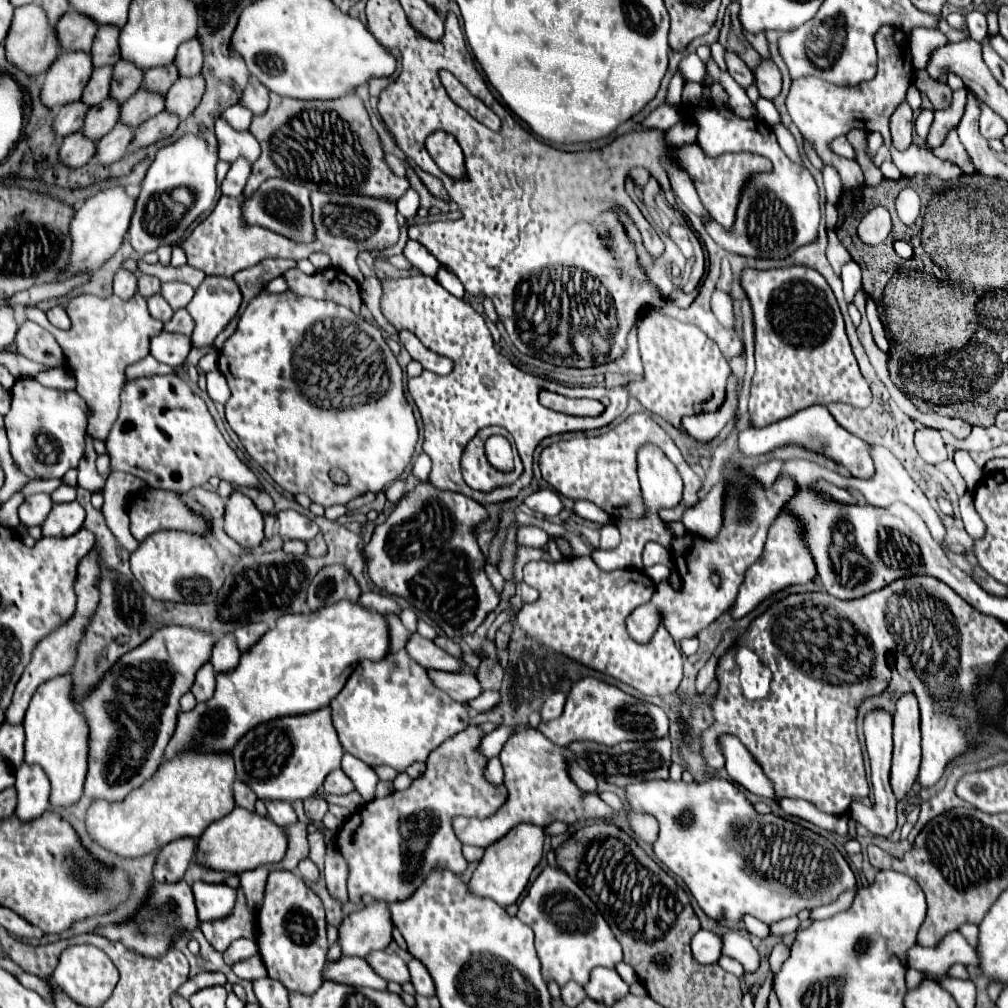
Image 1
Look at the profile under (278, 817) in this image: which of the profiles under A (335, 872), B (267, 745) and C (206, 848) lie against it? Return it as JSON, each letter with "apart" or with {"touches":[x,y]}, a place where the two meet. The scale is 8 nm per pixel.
{"A":"apart","B":{"touches":[278,800]},"C":{"touches":[275,822]}}

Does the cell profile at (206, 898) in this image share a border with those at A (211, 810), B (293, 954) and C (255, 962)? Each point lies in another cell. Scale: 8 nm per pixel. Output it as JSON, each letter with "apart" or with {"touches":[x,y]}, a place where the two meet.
{"A":"apart","B":"apart","C":"apart"}

